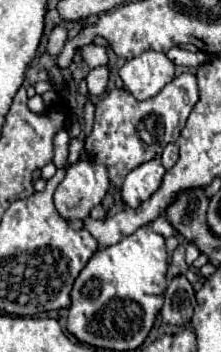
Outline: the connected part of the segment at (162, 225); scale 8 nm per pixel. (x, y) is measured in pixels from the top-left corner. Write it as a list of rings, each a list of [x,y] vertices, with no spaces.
[[[164,216],[156,218],[156,220],[154,220],[154,224],[150,224],[150,226],[154,228],[154,232],[156,232],[156,234],[160,234],[160,236],[164,236],[164,238],[168,238],[168,236],[178,236],[178,232],[174,230],[174,226],[172,226]]]

